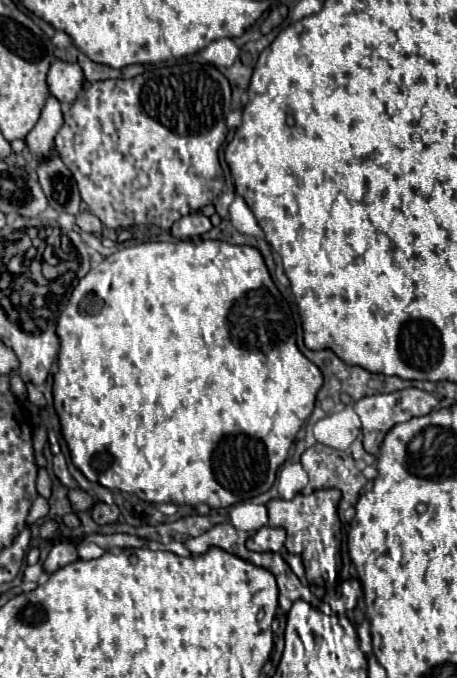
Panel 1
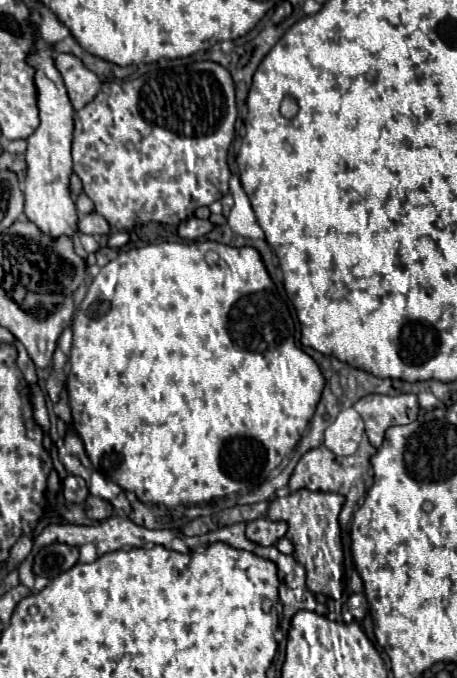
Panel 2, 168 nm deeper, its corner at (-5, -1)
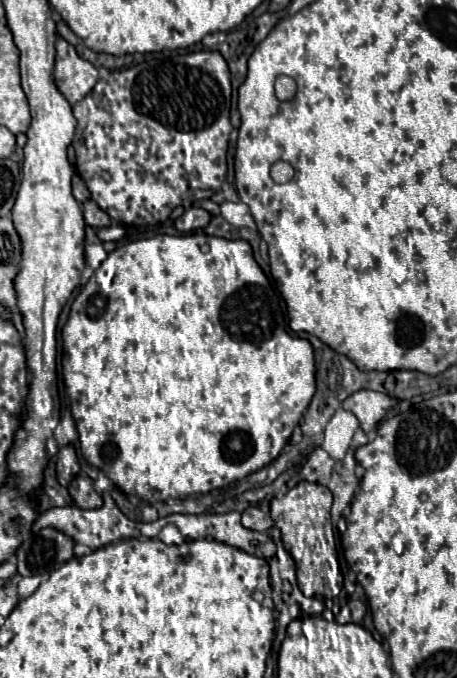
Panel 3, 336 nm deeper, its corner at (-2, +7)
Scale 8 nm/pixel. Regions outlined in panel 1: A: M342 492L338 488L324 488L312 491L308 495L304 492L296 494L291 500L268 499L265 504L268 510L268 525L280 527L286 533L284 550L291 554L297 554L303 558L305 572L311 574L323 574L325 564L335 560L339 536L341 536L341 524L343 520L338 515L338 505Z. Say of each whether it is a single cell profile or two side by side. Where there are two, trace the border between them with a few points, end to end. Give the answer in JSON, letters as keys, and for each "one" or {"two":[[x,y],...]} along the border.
{"A":"one"}

